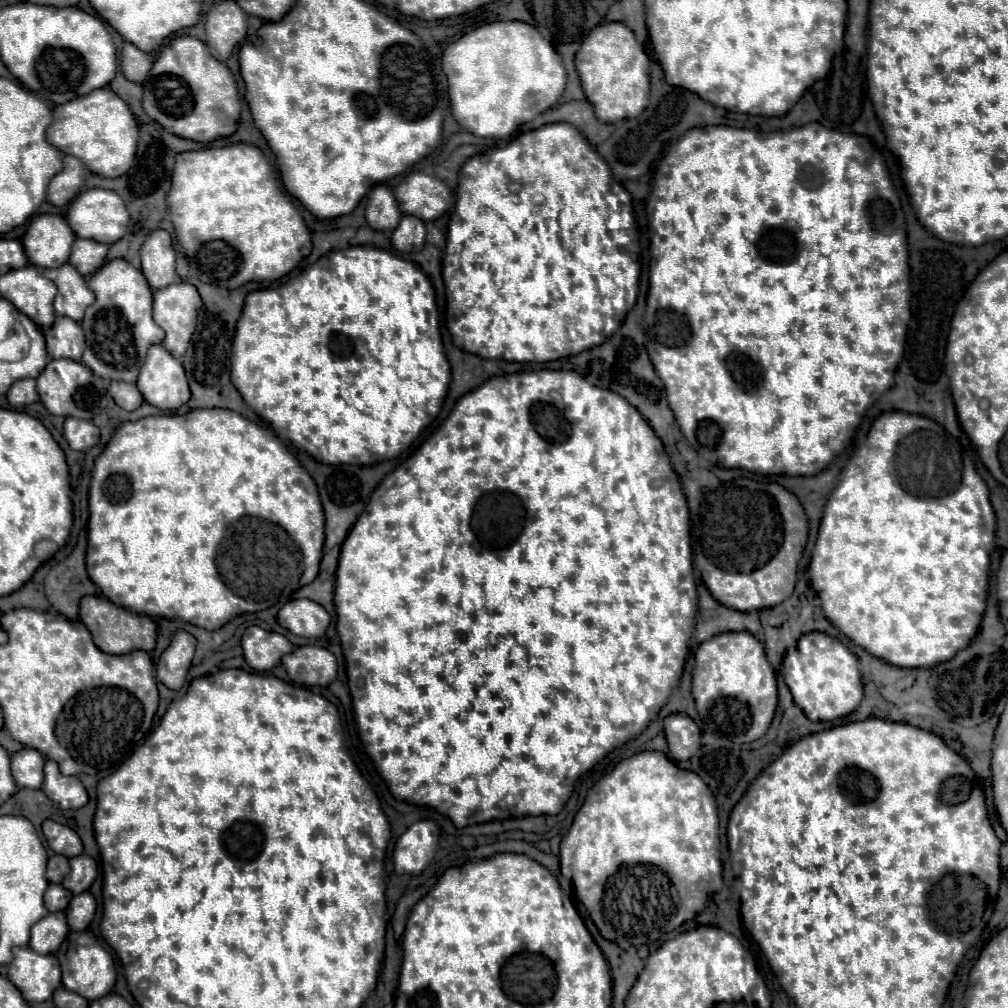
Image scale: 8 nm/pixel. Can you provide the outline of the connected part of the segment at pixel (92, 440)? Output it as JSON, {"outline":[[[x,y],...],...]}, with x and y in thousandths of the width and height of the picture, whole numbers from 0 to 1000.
{"outline":[[[65,415],[63,419],[63,435],[71,446],[87,446],[97,440],[99,427],[89,417],[73,417]]]}

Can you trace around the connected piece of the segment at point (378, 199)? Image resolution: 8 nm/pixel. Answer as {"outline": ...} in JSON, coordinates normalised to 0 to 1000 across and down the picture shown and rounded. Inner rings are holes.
{"outline":[[[375,183],[365,192],[365,204],[363,204],[363,220],[371,228],[391,228],[395,224],[395,218],[399,214],[395,200],[391,198],[391,192]]]}

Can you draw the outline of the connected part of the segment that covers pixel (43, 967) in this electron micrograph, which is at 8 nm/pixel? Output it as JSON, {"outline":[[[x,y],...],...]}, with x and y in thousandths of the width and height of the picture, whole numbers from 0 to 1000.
{"outline":[[[16,940],[14,952],[8,958],[8,970],[14,974],[14,978],[22,984],[24,992],[28,994],[44,994],[52,988],[52,984],[62,976],[60,974],[60,960],[58,950],[54,946],[38,946],[32,940]]]}

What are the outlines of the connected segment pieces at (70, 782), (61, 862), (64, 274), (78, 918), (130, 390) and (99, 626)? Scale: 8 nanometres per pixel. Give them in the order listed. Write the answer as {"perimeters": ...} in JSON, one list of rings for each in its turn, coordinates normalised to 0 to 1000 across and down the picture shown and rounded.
{"perimeters":[[[[46,754],[42,784],[50,794],[67,804],[77,804],[87,796],[87,788],[79,772],[60,768],[58,758],[54,758],[52,754]]],[[[54,847],[54,849],[48,853],[48,863],[46,863],[48,875],[56,875],[56,877],[58,877],[67,865],[69,865],[69,859],[67,859],[67,851],[65,851],[65,849]]],[[[62,262],[62,266],[40,268],[48,278],[52,278],[58,286],[58,294],[54,298],[54,306],[58,313],[67,313],[75,319],[81,317],[83,308],[93,302],[93,292],[85,284],[85,278],[77,274],[75,266],[69,262]]],[[[81,885],[73,889],[65,901],[65,911],[69,923],[85,923],[93,911],[95,895],[89,885]]],[[[109,379],[107,385],[109,393],[113,395],[113,399],[123,405],[123,407],[135,407],[143,397],[141,391],[137,389],[135,381],[125,381],[125,379]]],[[[83,591],[79,599],[79,615],[89,625],[93,639],[105,649],[127,649],[133,645],[149,647],[155,641],[155,619],[147,611],[131,609],[115,599],[109,599],[103,591]]]]}

